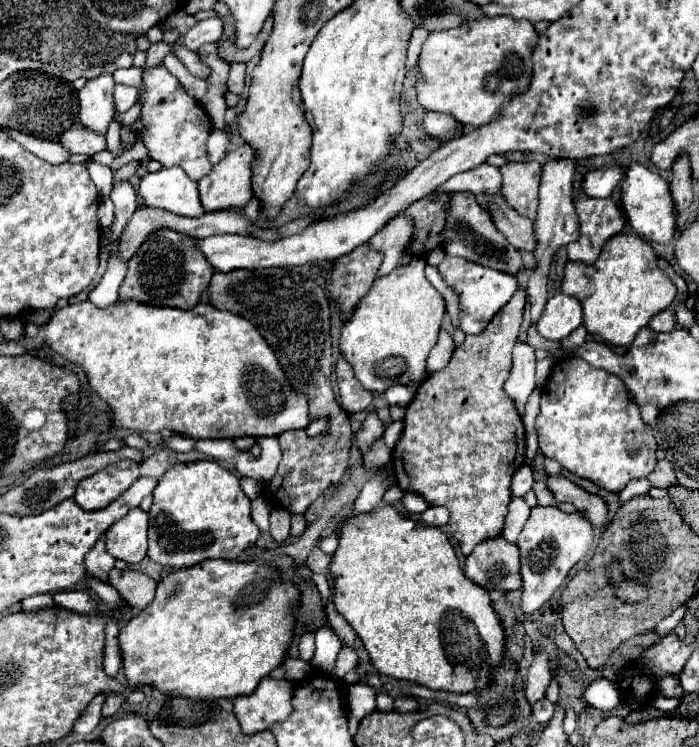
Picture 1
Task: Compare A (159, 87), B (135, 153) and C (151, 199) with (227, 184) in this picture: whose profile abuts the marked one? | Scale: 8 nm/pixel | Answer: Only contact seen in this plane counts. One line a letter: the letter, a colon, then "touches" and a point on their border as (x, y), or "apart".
A: touches (205, 175)
B: apart
C: touches (199, 198)

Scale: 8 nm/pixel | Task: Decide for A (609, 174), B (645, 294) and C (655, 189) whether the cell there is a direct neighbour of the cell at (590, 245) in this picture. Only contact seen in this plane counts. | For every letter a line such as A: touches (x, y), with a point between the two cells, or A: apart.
A: touches (594, 196)
B: touches (599, 252)
C: touches (624, 214)

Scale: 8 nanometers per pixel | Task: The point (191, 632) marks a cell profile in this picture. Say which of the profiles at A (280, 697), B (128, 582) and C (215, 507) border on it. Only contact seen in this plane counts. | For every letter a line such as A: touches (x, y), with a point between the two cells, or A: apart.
A: touches (253, 690)
B: touches (151, 600)
C: touches (203, 561)

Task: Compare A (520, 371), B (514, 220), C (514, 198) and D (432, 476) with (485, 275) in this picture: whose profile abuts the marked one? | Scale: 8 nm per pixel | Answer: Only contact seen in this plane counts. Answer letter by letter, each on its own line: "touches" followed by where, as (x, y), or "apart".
A: apart
B: apart
C: apart
D: touches (495, 314)

